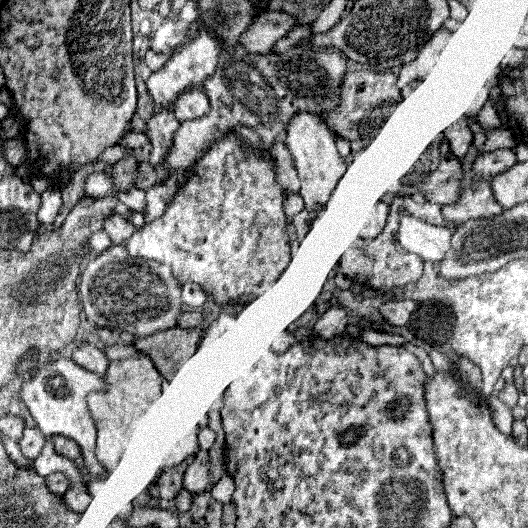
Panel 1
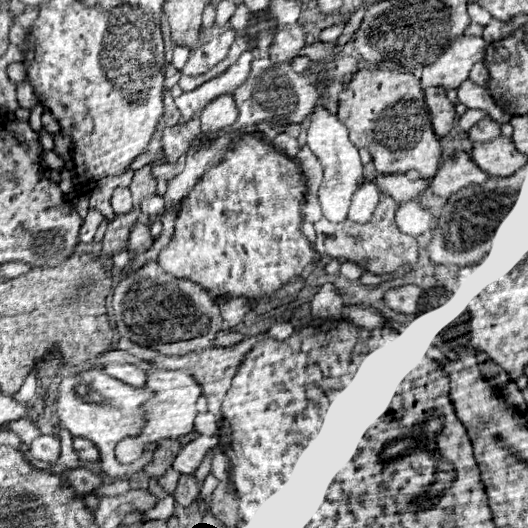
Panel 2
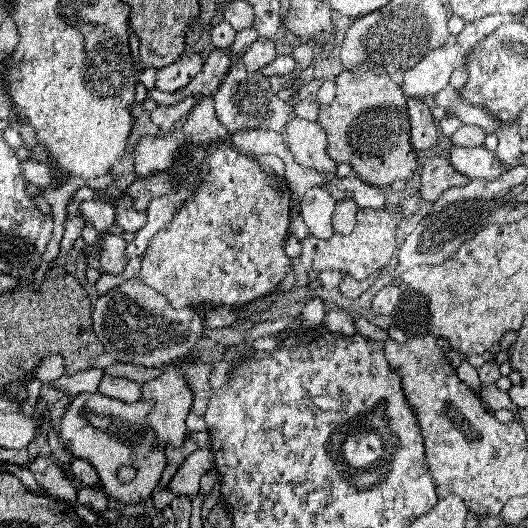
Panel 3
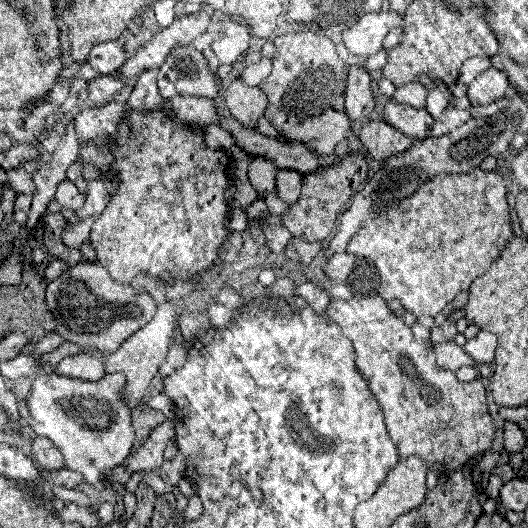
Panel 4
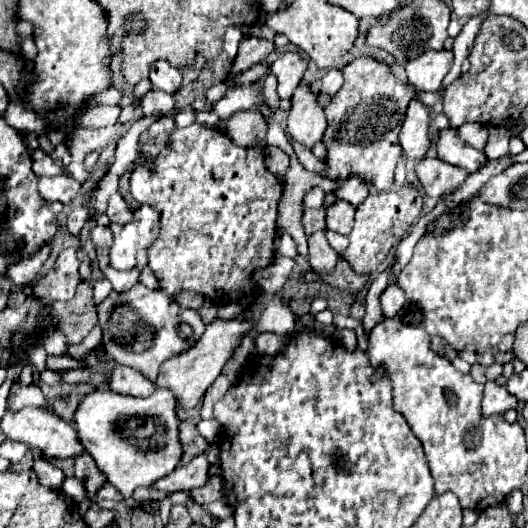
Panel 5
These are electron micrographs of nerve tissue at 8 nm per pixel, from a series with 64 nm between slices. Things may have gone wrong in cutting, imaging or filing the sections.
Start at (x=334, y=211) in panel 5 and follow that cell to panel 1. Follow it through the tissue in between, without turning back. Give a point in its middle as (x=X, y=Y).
(x=373, y=220)

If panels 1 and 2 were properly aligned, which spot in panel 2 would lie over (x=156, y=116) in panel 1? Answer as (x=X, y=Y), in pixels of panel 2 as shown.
(x=183, y=132)

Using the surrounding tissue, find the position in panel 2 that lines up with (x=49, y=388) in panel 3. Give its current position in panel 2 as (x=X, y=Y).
(x=55, y=363)

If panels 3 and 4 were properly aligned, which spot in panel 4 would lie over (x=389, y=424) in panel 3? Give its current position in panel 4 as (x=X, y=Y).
(x=347, y=389)

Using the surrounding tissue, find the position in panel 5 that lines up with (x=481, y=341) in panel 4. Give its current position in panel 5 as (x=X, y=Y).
(x=526, y=384)

